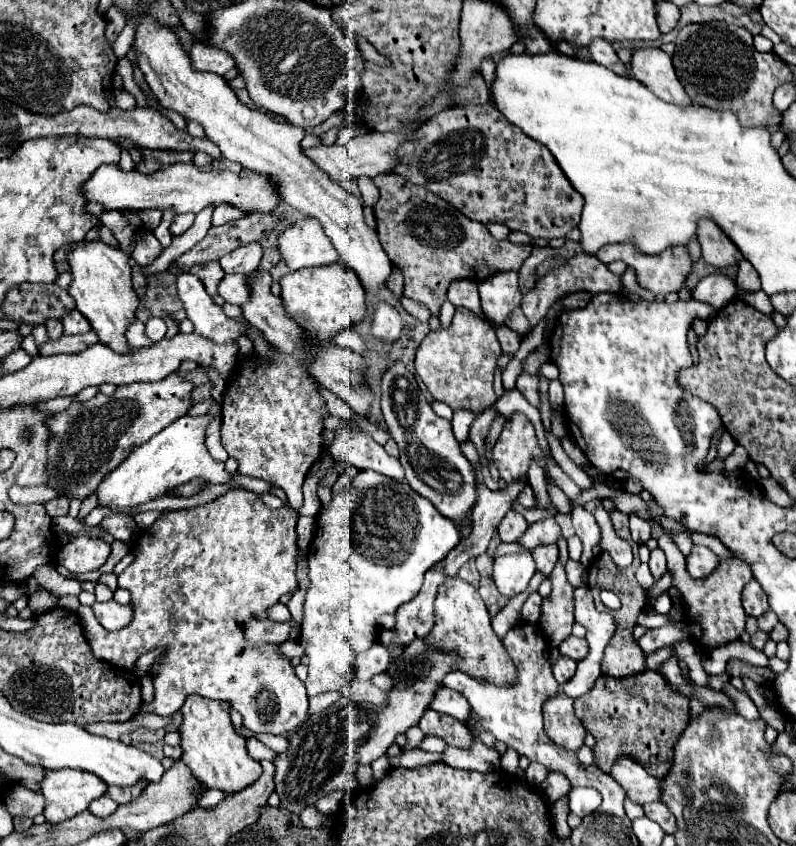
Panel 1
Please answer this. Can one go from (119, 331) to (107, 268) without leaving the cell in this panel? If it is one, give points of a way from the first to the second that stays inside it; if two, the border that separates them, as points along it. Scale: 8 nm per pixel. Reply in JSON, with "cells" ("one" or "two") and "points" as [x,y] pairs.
{"cells":"one","points":[[109,300]]}

